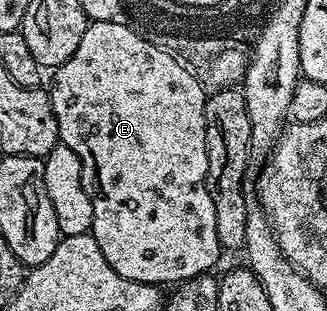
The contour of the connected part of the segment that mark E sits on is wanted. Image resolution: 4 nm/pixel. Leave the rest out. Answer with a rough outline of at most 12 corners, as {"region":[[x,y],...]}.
{"region":[[122,20],[48,86],[128,280],[220,247],[207,91]]}

